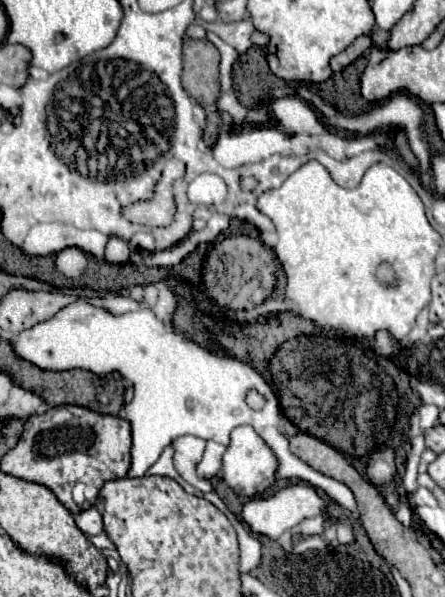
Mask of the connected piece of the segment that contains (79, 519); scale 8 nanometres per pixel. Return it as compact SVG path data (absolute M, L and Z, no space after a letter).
M88 508L88 510L82 510L78 516L76 516L76 526L86 534L86 536L94 536L94 534L100 534L104 532L102 528L102 516L96 508Z

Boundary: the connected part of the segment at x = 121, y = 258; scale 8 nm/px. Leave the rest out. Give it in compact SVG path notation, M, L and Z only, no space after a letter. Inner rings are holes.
M110 238L106 244L106 262L126 264L130 258L130 246L122 238Z

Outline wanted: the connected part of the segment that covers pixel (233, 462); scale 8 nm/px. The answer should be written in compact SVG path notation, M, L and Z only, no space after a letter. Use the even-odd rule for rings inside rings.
M238 426L230 434L230 444L222 456L224 460L224 482L240 496L256 496L264 490L272 488L276 482L276 470L278 470L278 458L270 450L270 446L256 434L252 426Z

